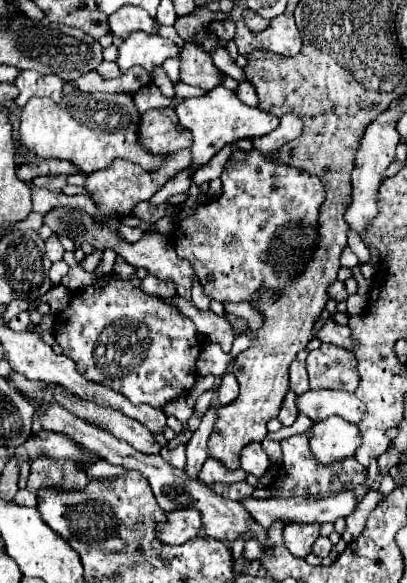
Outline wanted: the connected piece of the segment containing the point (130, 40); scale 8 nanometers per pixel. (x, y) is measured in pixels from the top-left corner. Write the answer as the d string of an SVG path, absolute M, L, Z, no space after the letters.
M131 33L119 47L117 65L121 71L129 67L143 67L149 75L153 75L155 67L159 67L165 59L177 57L179 47L161 35L147 35L147 33Z

